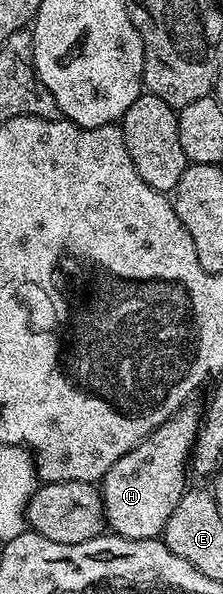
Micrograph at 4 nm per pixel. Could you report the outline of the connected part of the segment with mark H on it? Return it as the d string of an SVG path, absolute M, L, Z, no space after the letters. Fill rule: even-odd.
M186 404L180 410L176 410L170 418L163 423L159 428L155 428L145 437L135 448L131 448L131 452L127 452L123 456L119 456L119 460L115 460L115 464L111 464L111 468L105 473L104 478L99 483L101 492L101 499L105 505L105 524L112 533L117 534L121 538L130 538L131 540L147 540L148 538L161 538L165 533L165 525L167 520L171 520L171 512L175 512L175 504L179 504L179 500L185 495L187 483L185 483L185 470L187 474L187 467L191 462L191 451L193 449L193 442L197 438L197 429L201 427L202 415L199 410L193 407L193 404Z

